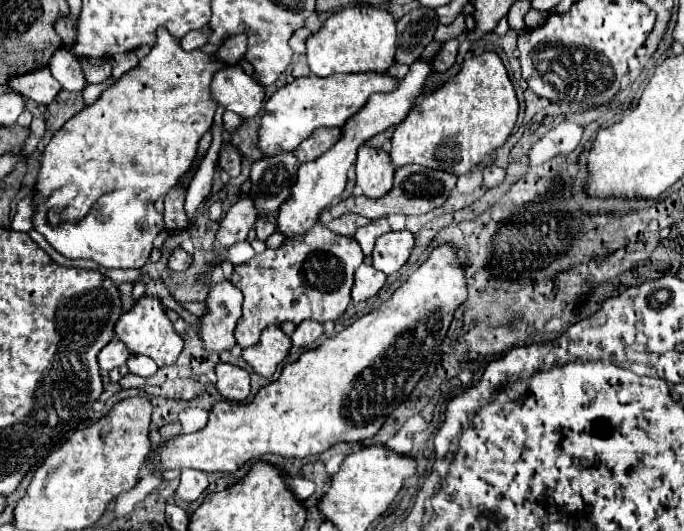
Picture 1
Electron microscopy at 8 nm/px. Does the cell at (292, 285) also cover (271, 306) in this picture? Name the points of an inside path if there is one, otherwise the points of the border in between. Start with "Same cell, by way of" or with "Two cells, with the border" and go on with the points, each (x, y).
Same cell, by way of (276, 286), (265, 292)

